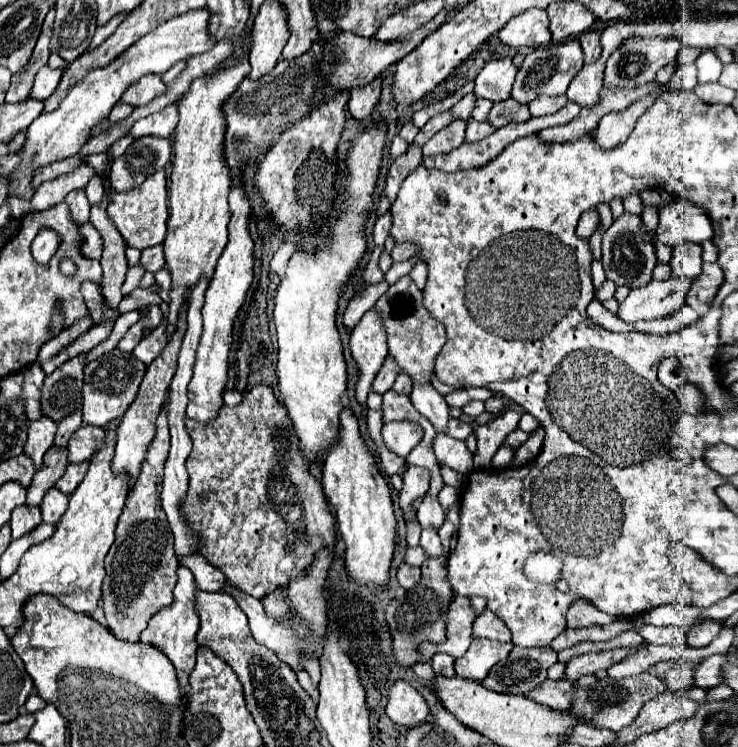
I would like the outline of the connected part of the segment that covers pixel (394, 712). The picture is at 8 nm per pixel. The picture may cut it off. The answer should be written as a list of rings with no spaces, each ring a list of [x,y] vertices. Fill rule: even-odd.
[[[397,680],[389,690],[385,712],[395,724],[413,728],[425,722],[429,714],[429,706],[425,698],[409,682]]]

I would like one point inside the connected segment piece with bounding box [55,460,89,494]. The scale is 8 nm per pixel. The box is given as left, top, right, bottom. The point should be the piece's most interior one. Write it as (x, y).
(74, 474)

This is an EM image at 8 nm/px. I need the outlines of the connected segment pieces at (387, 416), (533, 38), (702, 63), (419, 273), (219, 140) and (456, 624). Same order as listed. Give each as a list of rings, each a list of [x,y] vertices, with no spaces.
[[[393,390],[385,392],[383,394],[383,422],[399,422],[399,420],[409,420],[409,422],[417,422],[421,424],[423,422],[423,416],[419,416],[419,412],[415,412],[409,396],[401,396],[401,394],[395,394]]]
[[[527,10],[509,20],[505,28],[497,34],[503,44],[513,48],[533,48],[551,42],[549,18],[545,10]]]
[[[703,50],[699,54],[699,58],[695,60],[695,66],[699,70],[699,84],[707,84],[707,82],[717,82],[721,76],[721,60],[715,54],[715,50]]]
[[[417,262],[410,272],[411,279],[420,290],[423,290],[427,282],[427,265],[424,262]]]
[[[245,42],[233,52],[233,56],[239,58],[237,66],[193,80],[189,92],[185,92],[179,100],[179,124],[173,134],[175,162],[169,186],[169,220],[163,242],[165,262],[173,280],[169,290],[171,302],[167,314],[167,336],[171,336],[177,328],[179,310],[187,302],[187,294],[199,284],[201,278],[213,278],[217,260],[227,246],[227,224],[231,218],[227,196],[231,190],[231,174],[223,160],[225,118],[221,104],[247,76],[249,64]]]
[[[453,596],[449,614],[447,614],[447,630],[445,630],[445,642],[433,644],[433,642],[421,642],[419,654],[421,662],[427,662],[429,656],[437,652],[445,652],[453,658],[463,656],[463,652],[471,644],[471,624],[475,620],[475,614],[469,608],[469,600],[463,596]]]

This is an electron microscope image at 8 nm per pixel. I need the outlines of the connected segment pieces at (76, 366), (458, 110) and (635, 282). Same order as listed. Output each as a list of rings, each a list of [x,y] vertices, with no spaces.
[[[79,354],[61,364],[51,376],[45,378],[41,388],[41,404],[45,416],[53,416],[53,420],[59,422],[63,416],[81,406],[83,368],[85,354]]]
[[[471,92],[471,94],[467,94],[465,98],[461,98],[461,100],[451,108],[451,112],[455,112],[457,118],[467,120],[467,118],[471,116],[471,112],[475,110],[475,104],[477,104],[477,94]]]
[[[625,212],[603,234],[603,268],[607,278],[613,280],[617,286],[627,286],[633,290],[651,282],[655,264],[657,264],[657,258],[655,258],[651,234],[643,226],[641,216],[633,216]]]

